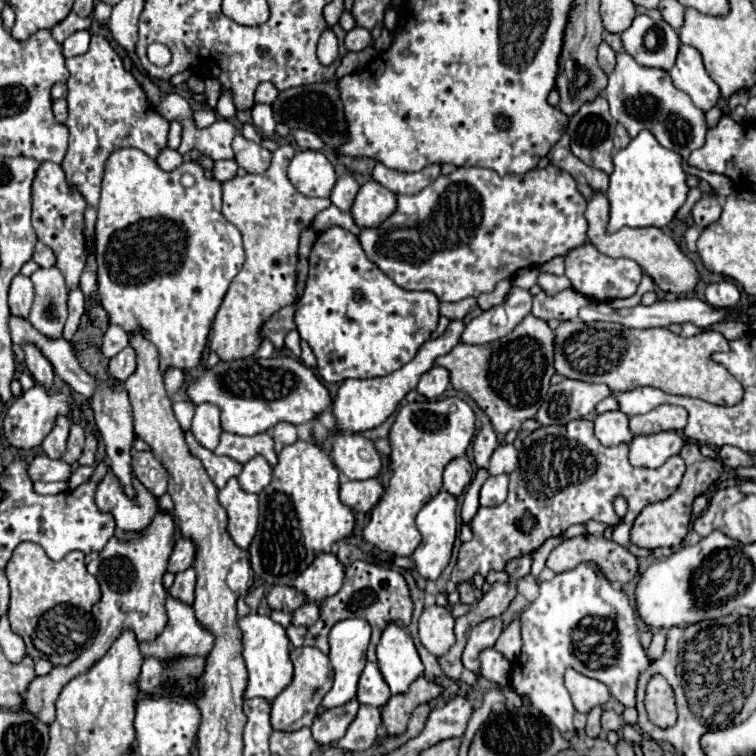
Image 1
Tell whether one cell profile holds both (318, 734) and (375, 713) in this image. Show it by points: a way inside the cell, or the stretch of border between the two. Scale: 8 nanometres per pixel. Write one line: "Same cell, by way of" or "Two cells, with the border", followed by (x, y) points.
Two cells, with the border (335, 746), (336, 743), (345, 735), (345, 732), (347, 732), (349, 726), (353, 723), (354, 717), (357, 717), (360, 705)

